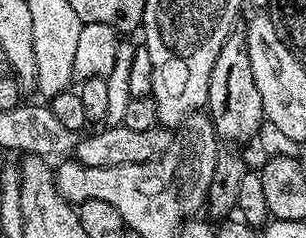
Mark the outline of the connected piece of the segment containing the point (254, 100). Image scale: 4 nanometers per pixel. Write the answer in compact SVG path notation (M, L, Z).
M235 30L228 34L228 38L224 42L224 46L220 46L220 55L216 58L216 66L212 70L212 78L210 79L210 85L208 86L208 98L206 99L206 104L208 109L210 108L210 113L208 113L208 119L214 126L214 132L218 138L221 138L223 141L231 140L234 144L242 144L245 140L253 141L257 137L258 133L261 130L261 126L264 121L262 114L262 103L260 102L260 90L256 90L256 78L252 78L252 61L248 58L248 42L246 41L245 31Z

